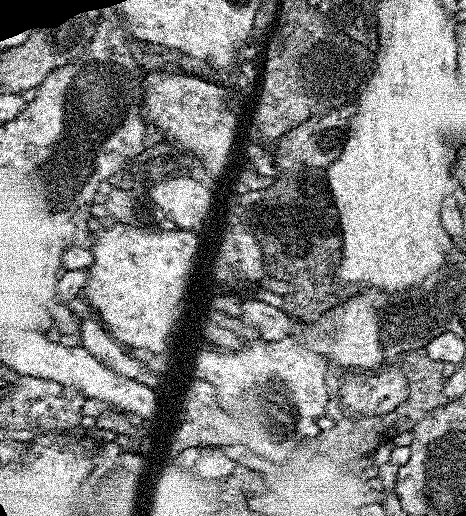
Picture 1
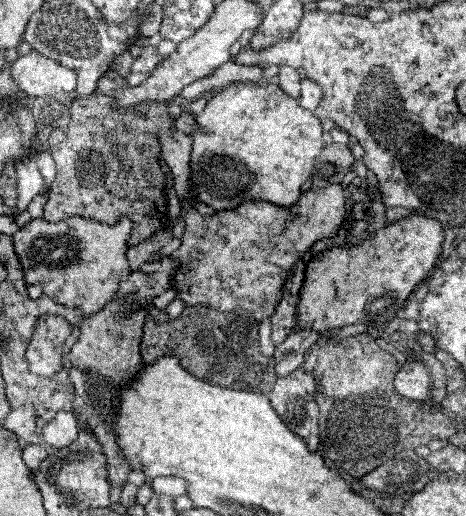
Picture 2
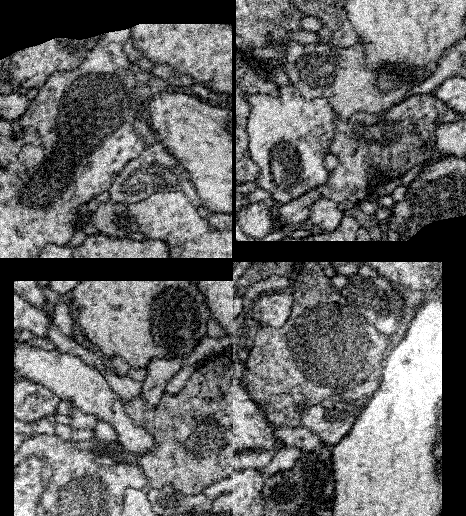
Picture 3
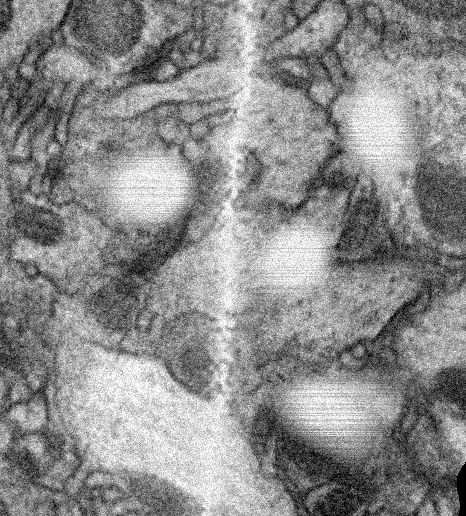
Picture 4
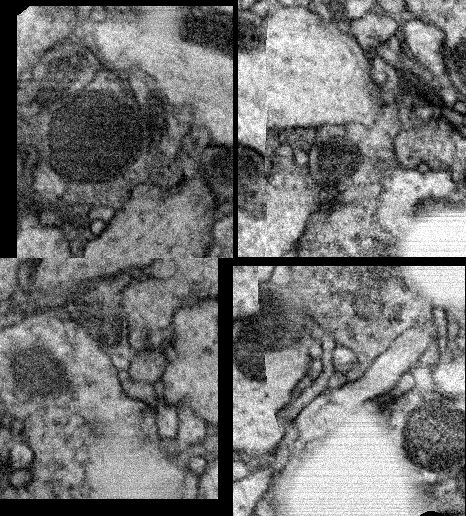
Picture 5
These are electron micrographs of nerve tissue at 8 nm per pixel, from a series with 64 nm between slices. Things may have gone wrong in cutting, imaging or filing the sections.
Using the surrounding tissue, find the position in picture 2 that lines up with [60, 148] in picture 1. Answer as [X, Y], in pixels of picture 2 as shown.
[412, 127]

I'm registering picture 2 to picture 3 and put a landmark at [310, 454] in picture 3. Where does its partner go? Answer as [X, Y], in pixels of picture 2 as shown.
[264, 375]

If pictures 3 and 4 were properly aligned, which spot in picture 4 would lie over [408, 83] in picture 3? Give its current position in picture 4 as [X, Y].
[63, 375]

